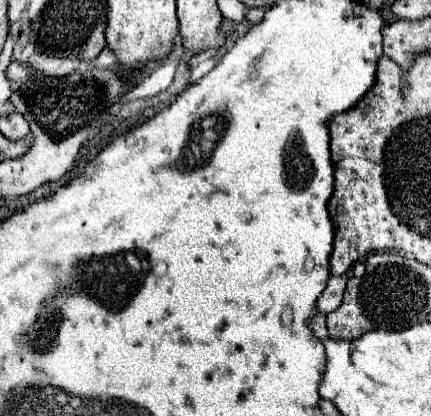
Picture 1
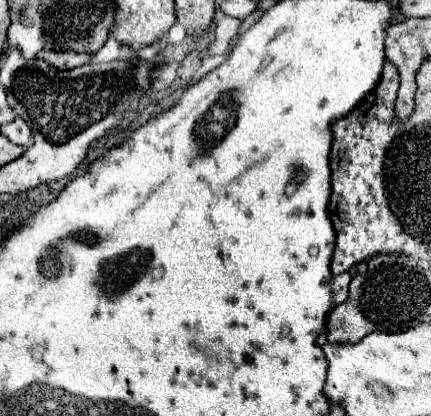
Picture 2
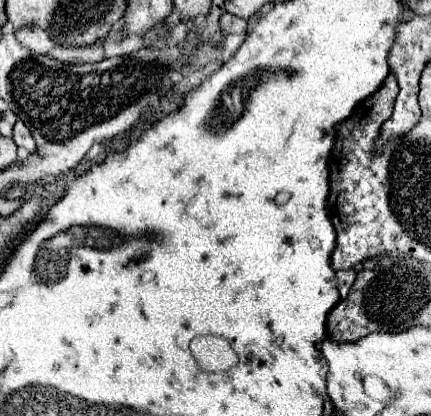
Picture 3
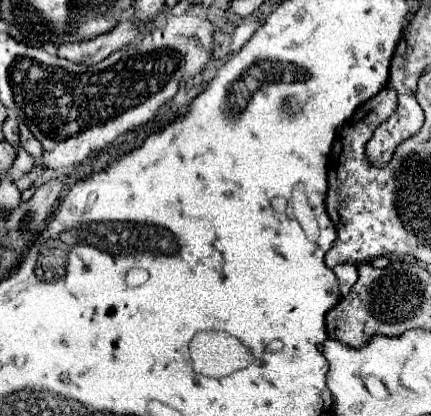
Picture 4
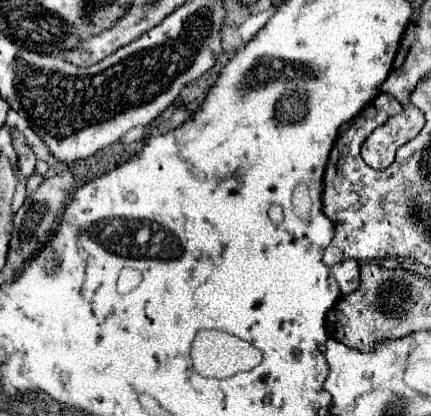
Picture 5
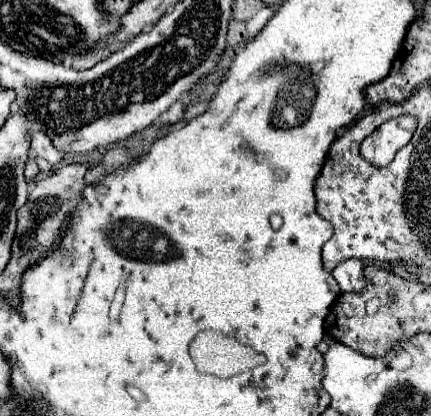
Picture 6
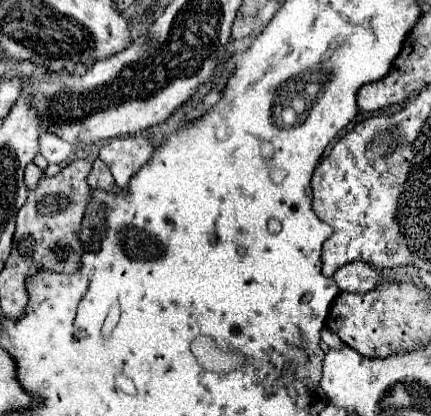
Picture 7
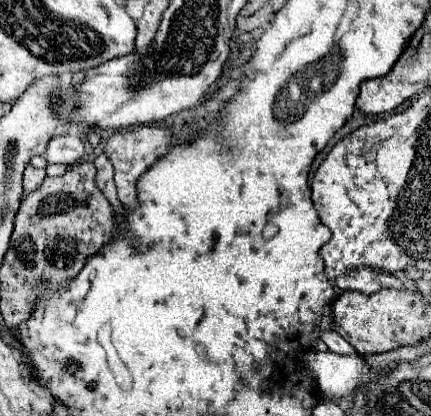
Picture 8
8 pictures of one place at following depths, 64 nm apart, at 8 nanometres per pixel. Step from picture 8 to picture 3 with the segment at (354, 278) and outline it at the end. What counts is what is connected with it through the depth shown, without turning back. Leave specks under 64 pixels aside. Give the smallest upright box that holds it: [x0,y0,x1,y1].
[336,268,356,298]

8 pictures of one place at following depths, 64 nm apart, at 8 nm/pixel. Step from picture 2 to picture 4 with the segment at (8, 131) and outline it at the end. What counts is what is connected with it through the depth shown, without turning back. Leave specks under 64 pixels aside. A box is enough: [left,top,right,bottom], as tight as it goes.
[18,124,42,158]

